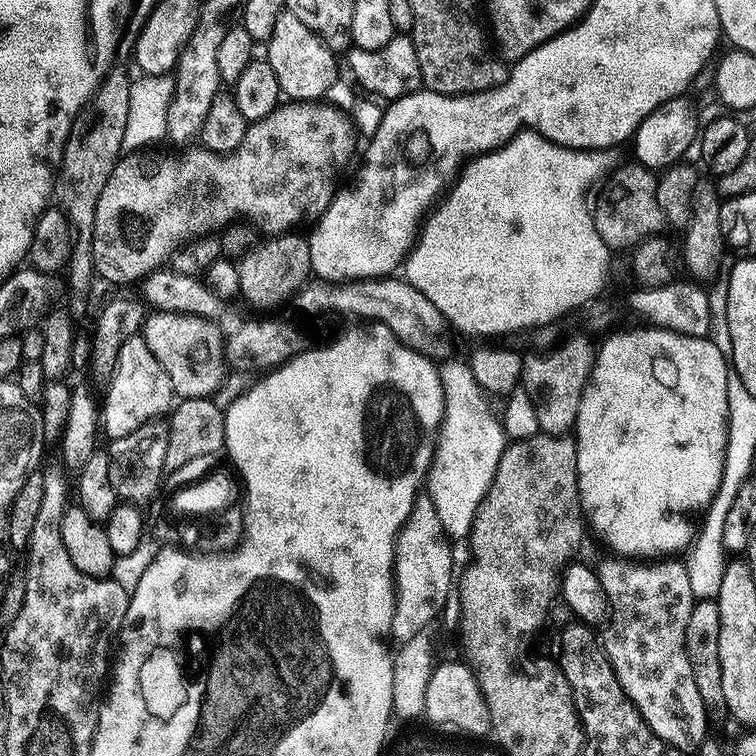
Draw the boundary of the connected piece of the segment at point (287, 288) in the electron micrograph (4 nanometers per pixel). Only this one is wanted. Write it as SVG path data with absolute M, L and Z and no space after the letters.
M289 230L269 235L268 240L261 239L253 244L249 252L238 260L238 278L240 279L241 297L245 296L252 304L278 304L282 300L293 297L313 275L310 262L310 246L307 235L299 231Z

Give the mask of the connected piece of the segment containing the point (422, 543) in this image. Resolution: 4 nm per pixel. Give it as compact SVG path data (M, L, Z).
M426 494L418 496L412 518L404 524L396 540L393 564L396 606L390 634L394 640L397 639L397 643L404 643L431 627L431 623L439 619L449 603L450 588L454 586L454 556L451 546L451 539L444 533L432 500Z

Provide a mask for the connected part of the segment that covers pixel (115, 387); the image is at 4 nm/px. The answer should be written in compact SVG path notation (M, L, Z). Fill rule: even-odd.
M140 334L128 336L122 342L116 363L111 365L106 387L108 393L104 398L102 396L99 423L102 425L103 435L108 435L109 441L134 434L138 426L163 417L174 404L170 374L166 374L166 370L162 370L162 362L158 362L154 354L150 354L150 346L146 346L143 335Z

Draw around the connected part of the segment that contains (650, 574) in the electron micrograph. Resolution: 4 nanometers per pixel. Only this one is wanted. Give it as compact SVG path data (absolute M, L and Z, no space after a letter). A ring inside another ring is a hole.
M608 554L601 564L595 565L596 577L602 582L602 590L608 599L608 615L603 621L598 639L606 658L618 680L618 686L626 698L642 714L646 726L669 749L695 753L702 734L710 734L710 713L698 694L694 674L690 670L690 658L686 658L686 622L694 597L690 590L687 566L680 558L625 558L620 554Z

